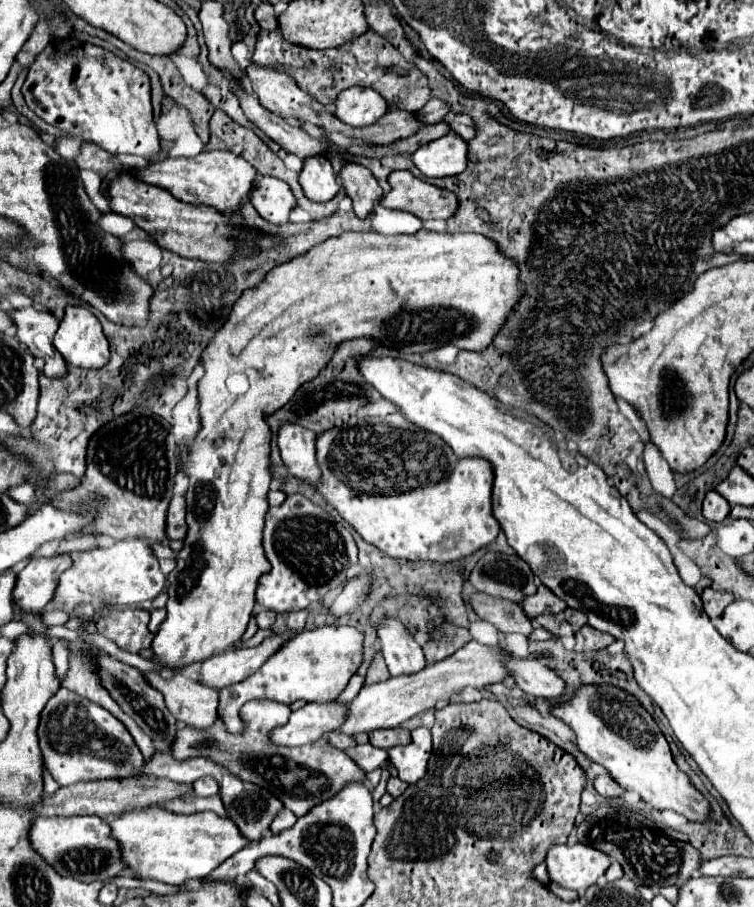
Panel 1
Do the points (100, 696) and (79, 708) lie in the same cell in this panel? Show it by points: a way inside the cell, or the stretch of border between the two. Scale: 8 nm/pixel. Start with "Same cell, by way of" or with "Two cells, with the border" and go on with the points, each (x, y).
Two cells, with the border (62, 685), (78, 693), (78, 696), (100, 705), (103, 709), (109, 711), (111, 715), (119, 719), (126, 727)

